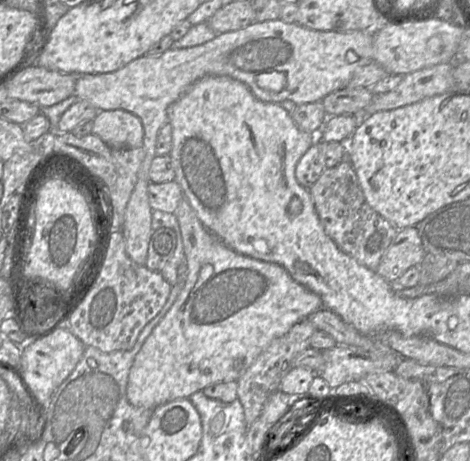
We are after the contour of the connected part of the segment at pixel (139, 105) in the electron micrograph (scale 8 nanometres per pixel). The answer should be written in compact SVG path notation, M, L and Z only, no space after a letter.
M280 18L253 22L248 26L217 34L212 40L189 48L170 48L157 56L141 56L124 67L109 73L78 75L73 95L89 101L98 110L122 109L140 118L144 128L143 149L145 156L138 171L137 183L125 210L121 232L125 239L126 253L132 261L145 266L152 235L152 208L149 204L149 171L156 156L158 133L168 122L168 107L177 101L195 82L207 76L228 76L244 83L261 101L281 103L291 100L297 105L321 101L328 94L346 88L357 69L373 61L372 31L318 31L298 23L287 23Z

